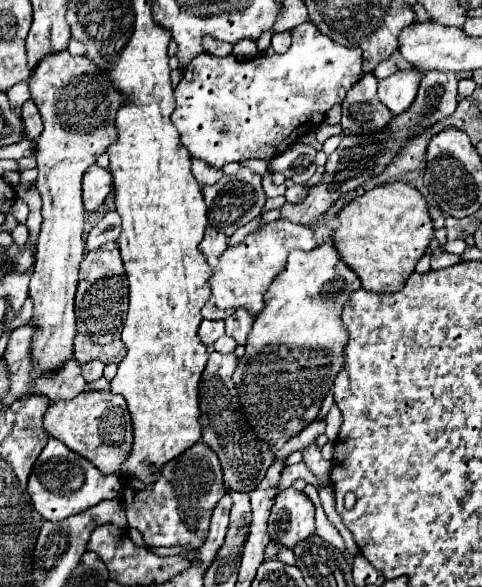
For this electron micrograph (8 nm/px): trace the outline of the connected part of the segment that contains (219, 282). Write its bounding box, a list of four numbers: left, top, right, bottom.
[212,220,316,316]

